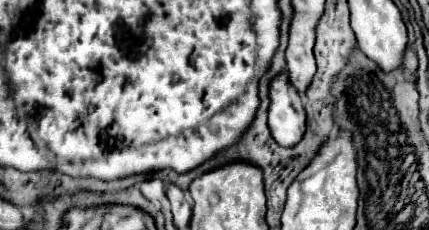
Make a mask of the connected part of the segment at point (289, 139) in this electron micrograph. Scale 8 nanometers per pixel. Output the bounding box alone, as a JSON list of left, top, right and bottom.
[268,72,306,148]

